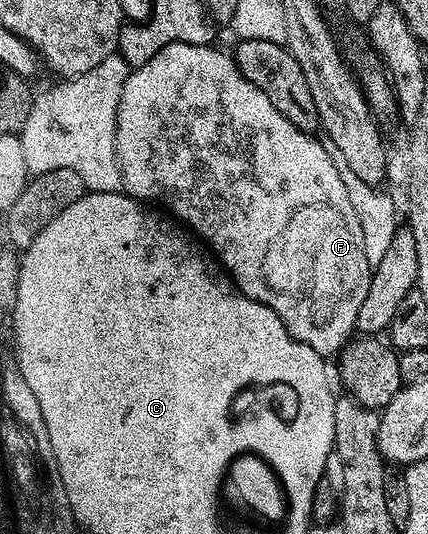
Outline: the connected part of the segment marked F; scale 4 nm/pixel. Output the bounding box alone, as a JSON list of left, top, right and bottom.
[115,42,371,356]

